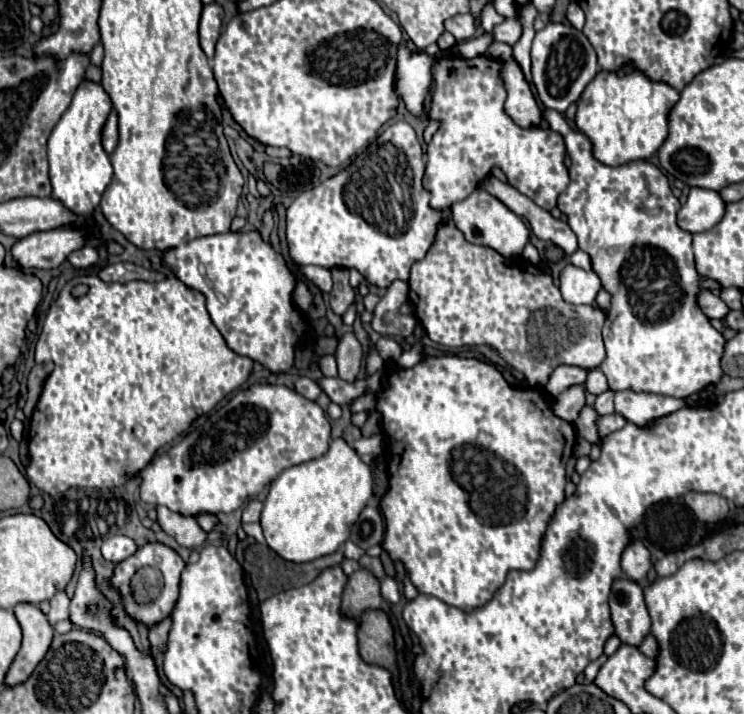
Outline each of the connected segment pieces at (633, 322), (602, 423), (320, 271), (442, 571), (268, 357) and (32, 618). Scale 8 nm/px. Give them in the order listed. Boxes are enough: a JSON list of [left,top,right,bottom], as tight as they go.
[[543,109,725,399],[597,413,625,447],[301,265,331,291],[375,355,577,611],[161,231,311,375],[3,603,53,687]]

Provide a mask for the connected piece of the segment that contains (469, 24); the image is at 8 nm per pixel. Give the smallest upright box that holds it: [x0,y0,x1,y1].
[443,13,475,41]

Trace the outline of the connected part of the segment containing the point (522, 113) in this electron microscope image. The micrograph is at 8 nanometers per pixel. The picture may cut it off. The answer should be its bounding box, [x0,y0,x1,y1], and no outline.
[501,59,541,129]

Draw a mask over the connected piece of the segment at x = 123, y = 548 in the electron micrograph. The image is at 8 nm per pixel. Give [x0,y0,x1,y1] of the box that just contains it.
[101,535,137,563]

